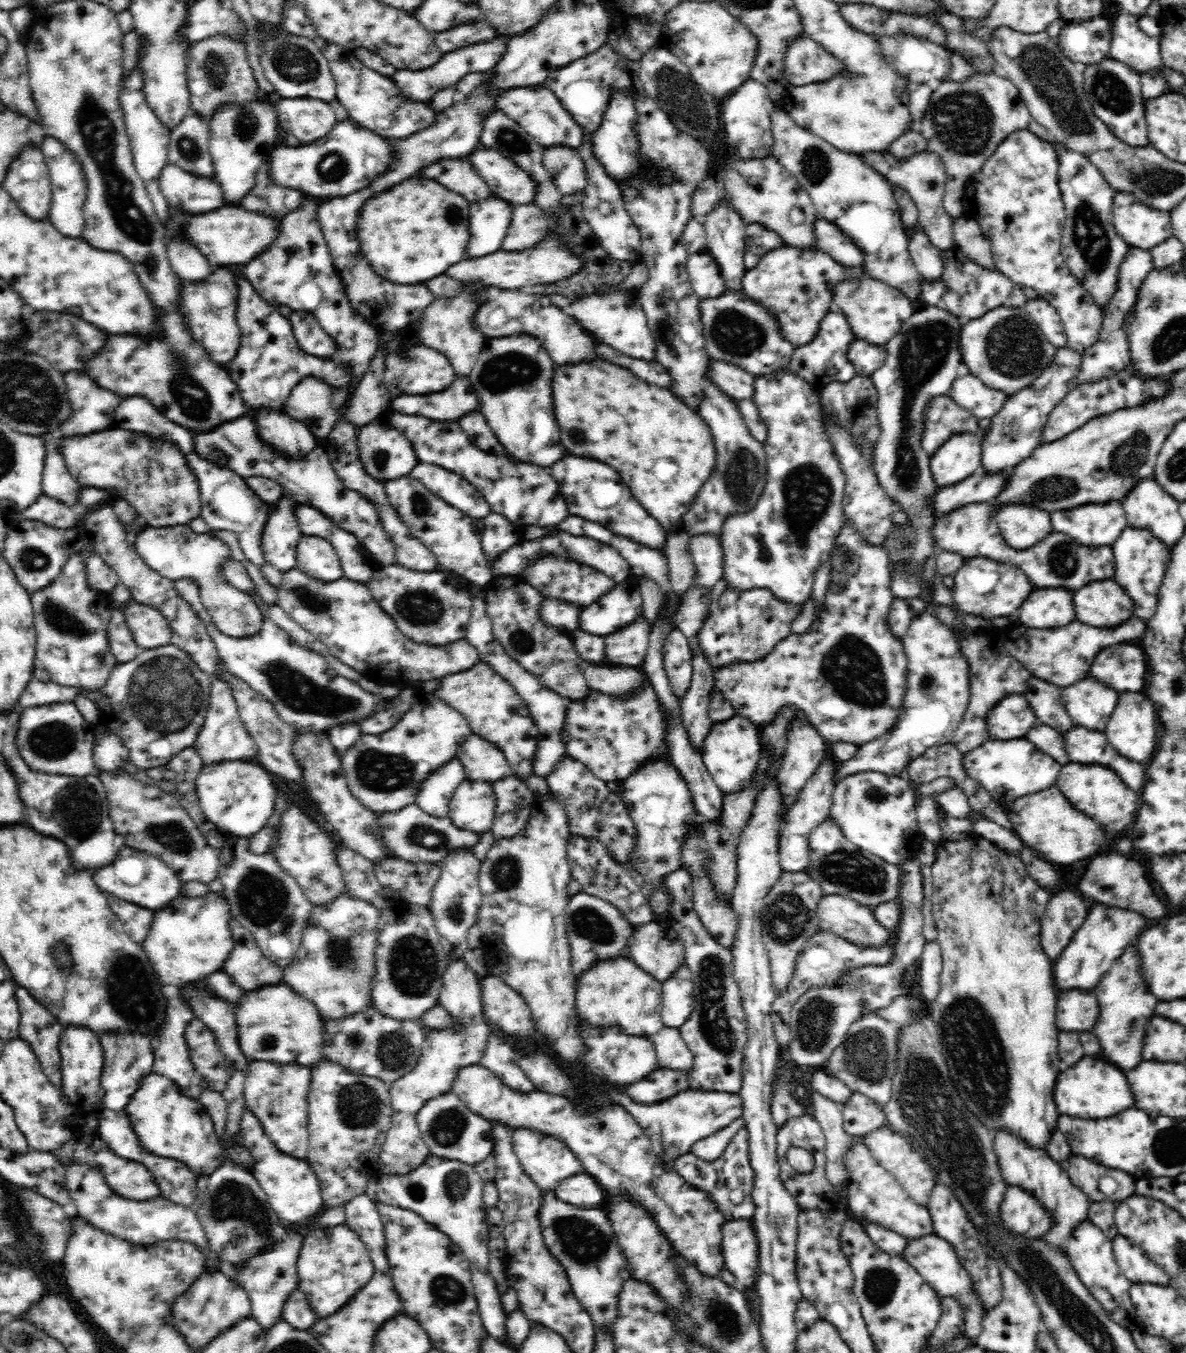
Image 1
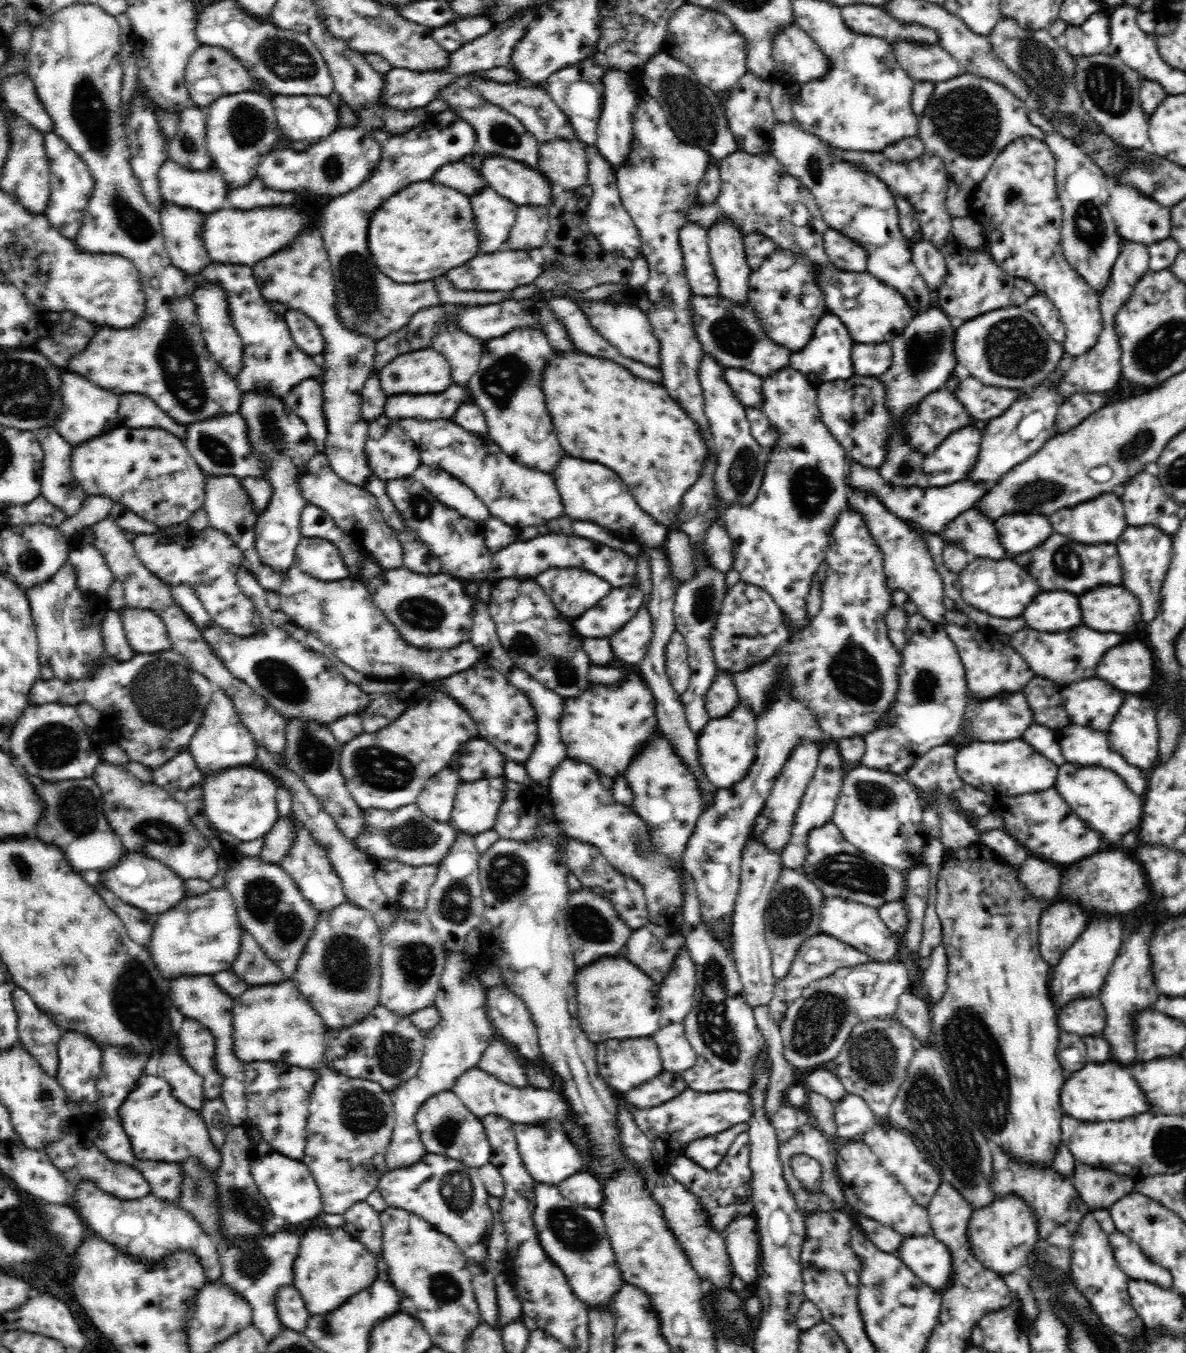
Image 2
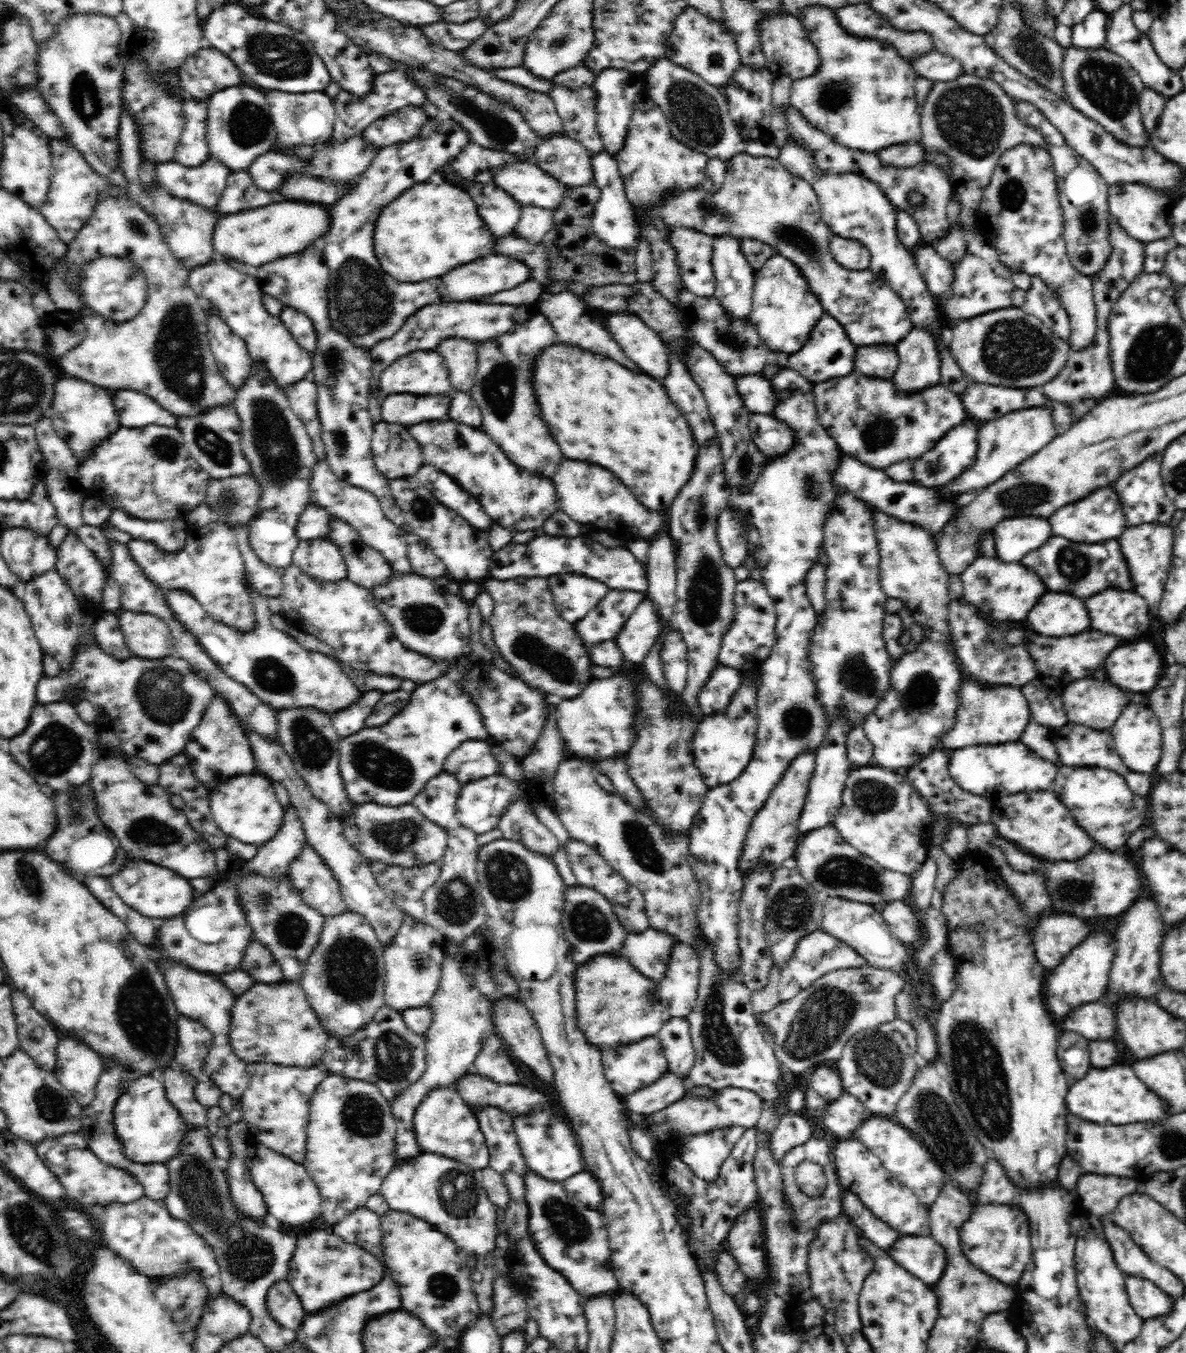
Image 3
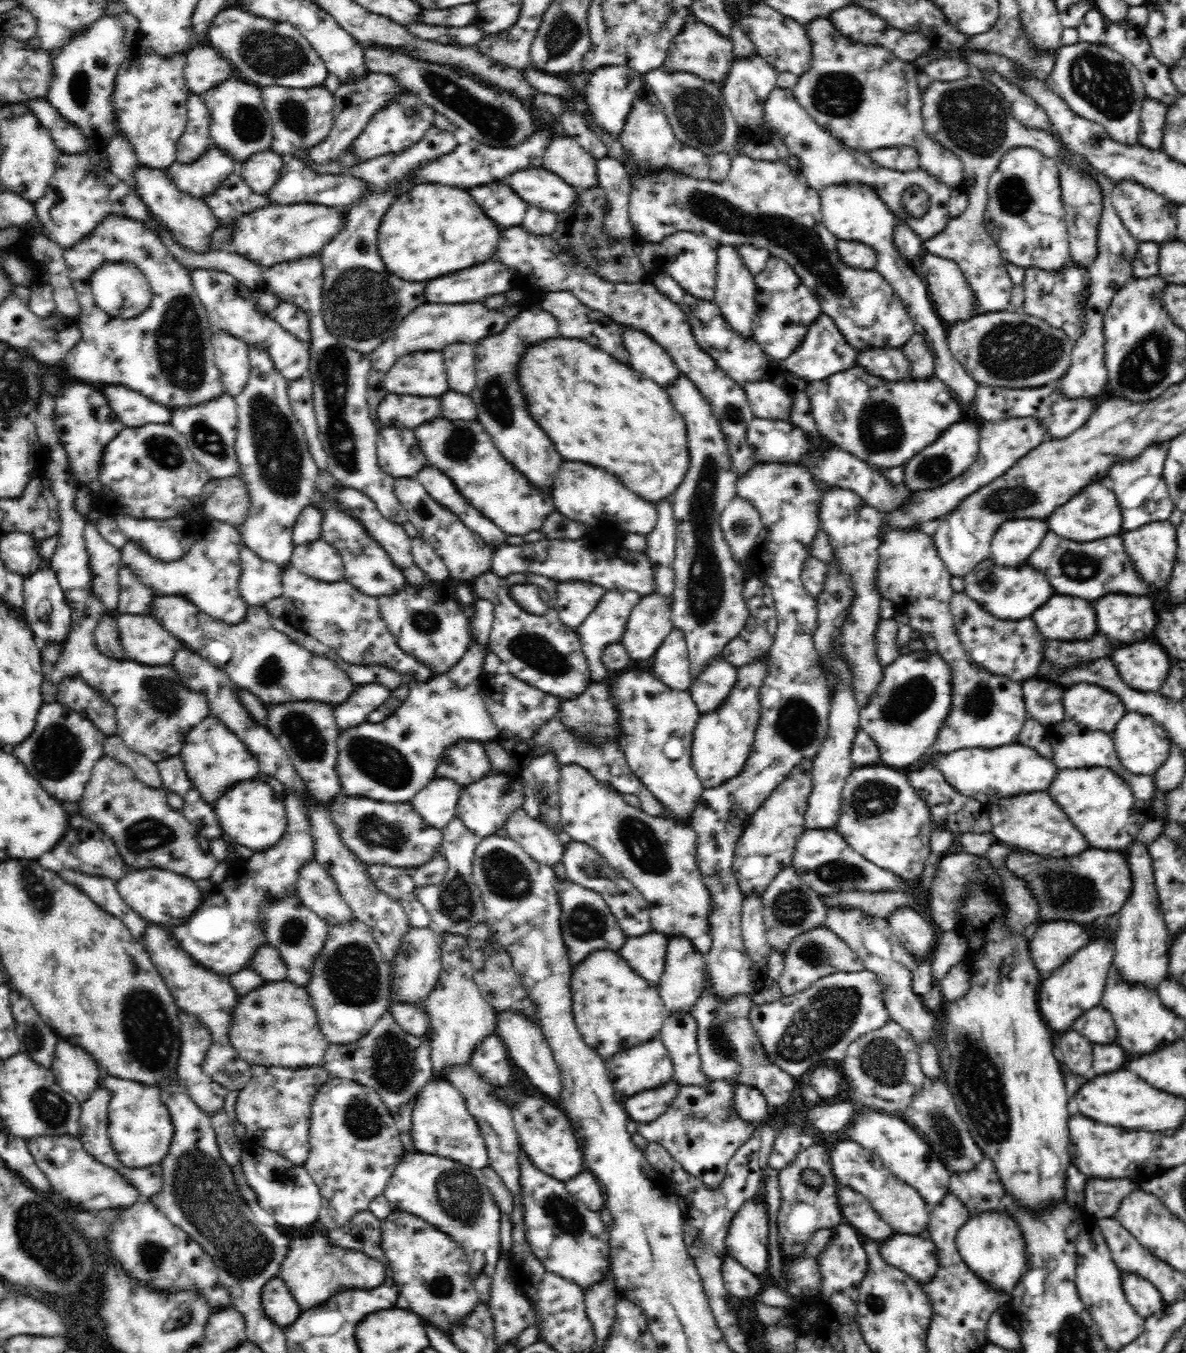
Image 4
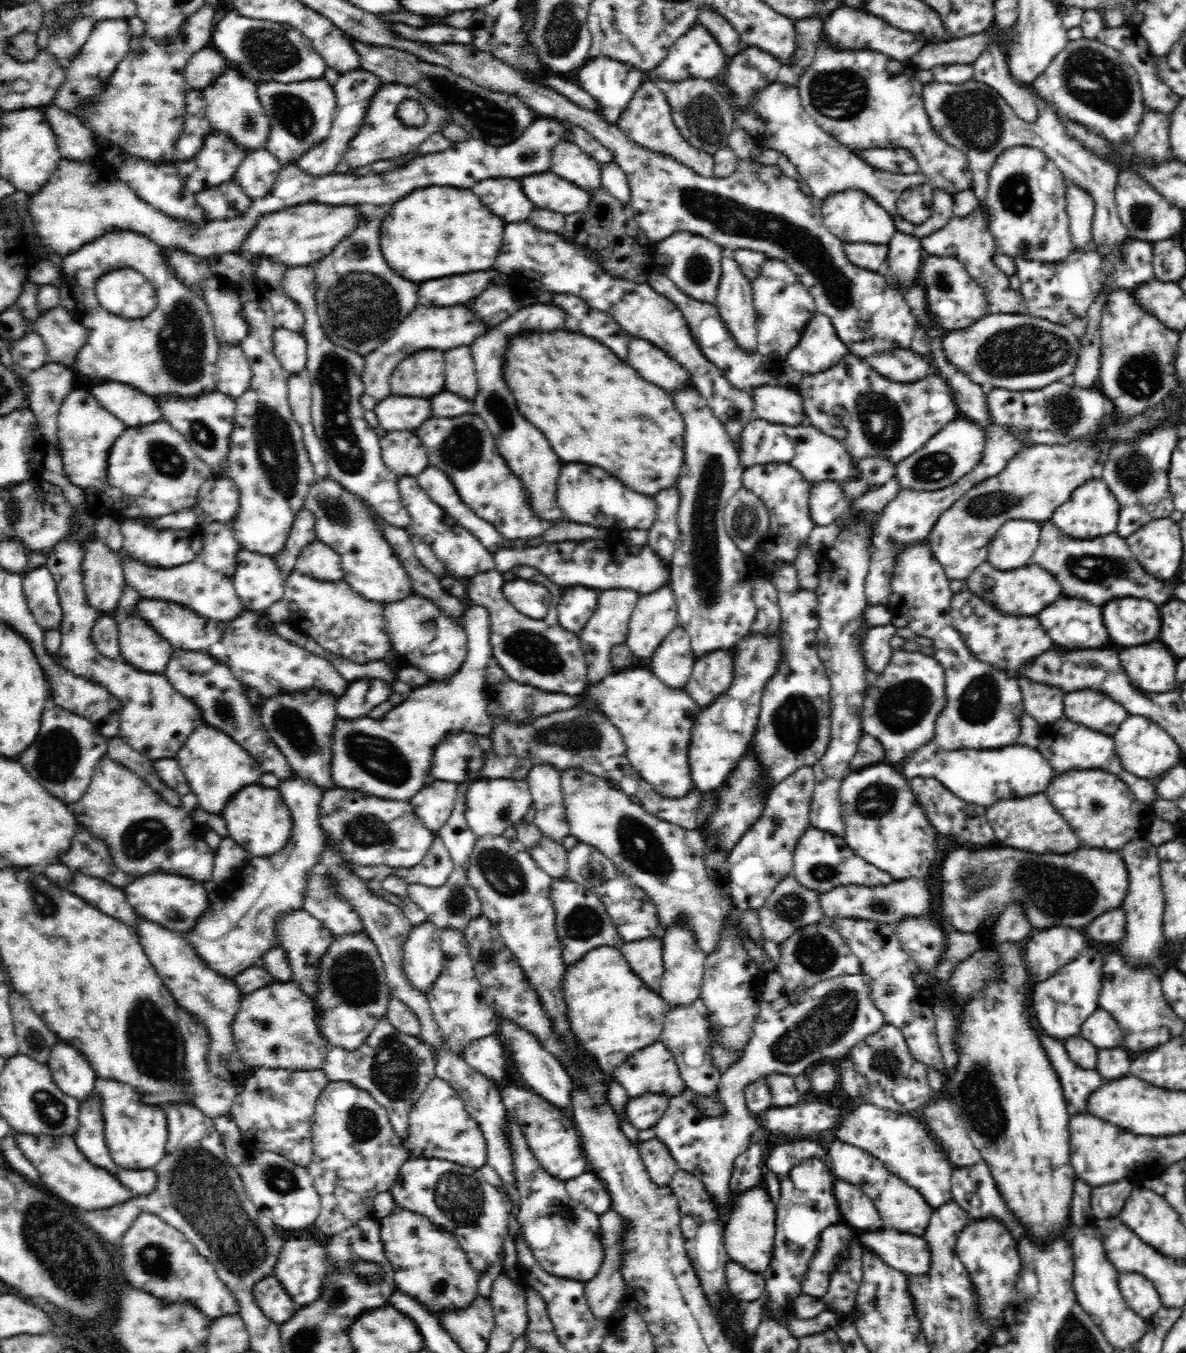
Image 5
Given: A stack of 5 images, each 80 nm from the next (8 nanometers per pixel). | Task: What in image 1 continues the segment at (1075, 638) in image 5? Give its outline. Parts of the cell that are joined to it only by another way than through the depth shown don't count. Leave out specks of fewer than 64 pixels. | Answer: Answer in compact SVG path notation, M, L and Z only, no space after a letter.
M1062 588L1034 590L1030 594L1030 600L1026 600L1026 604L1022 603L1018 612L1022 624L1029 628L1064 628L1078 621L1072 594Z

